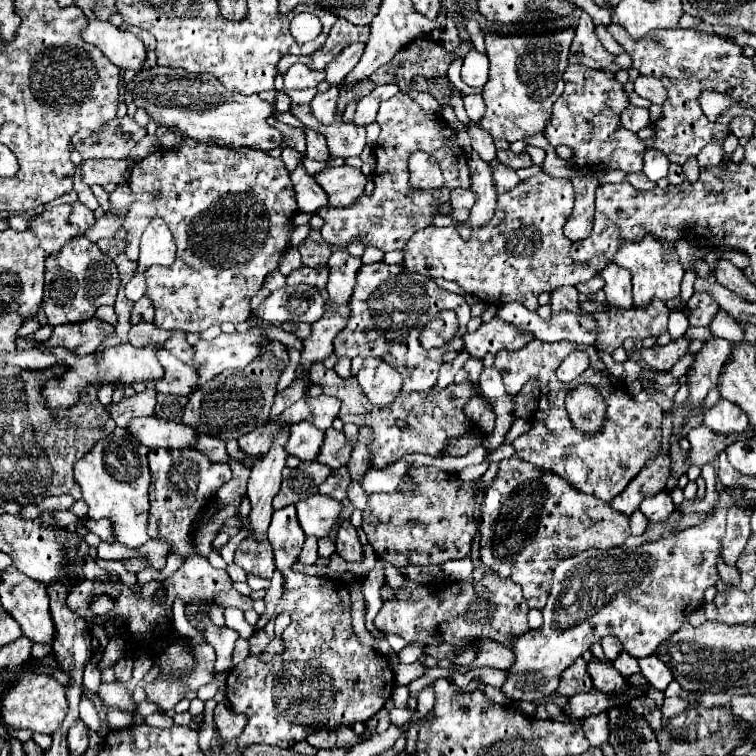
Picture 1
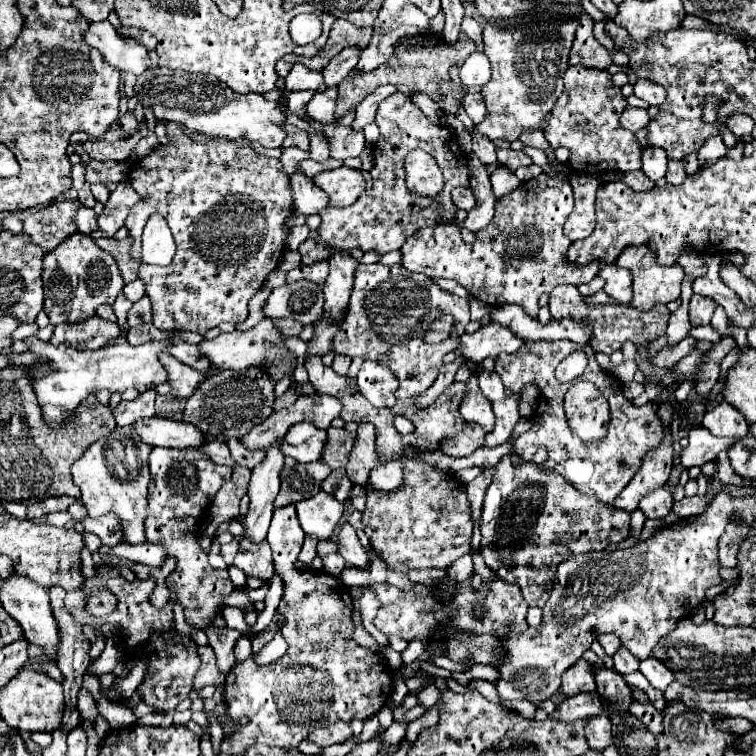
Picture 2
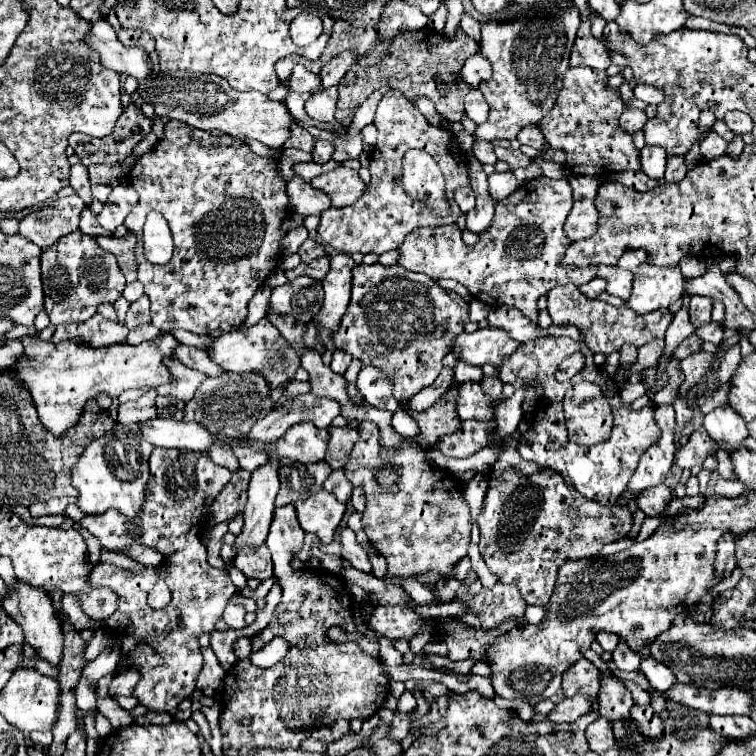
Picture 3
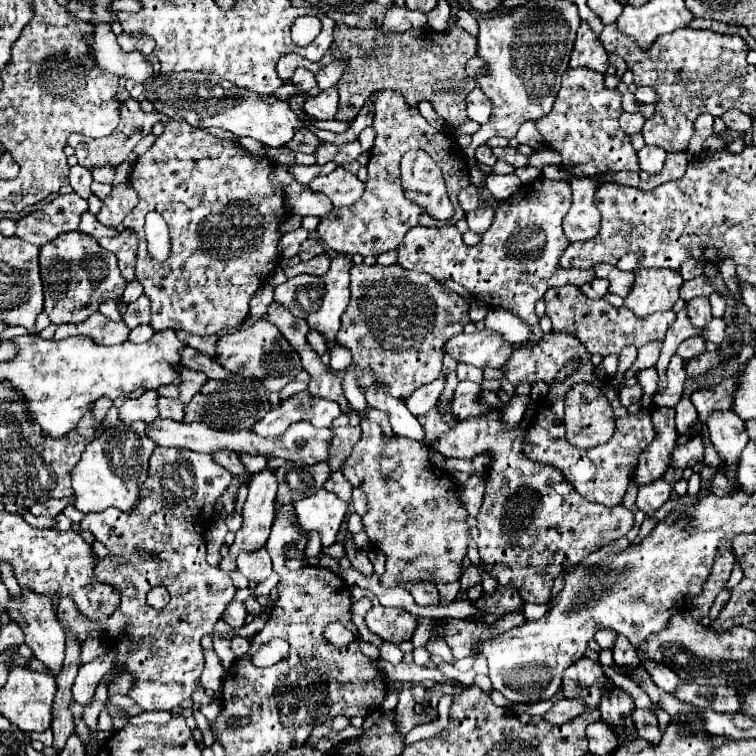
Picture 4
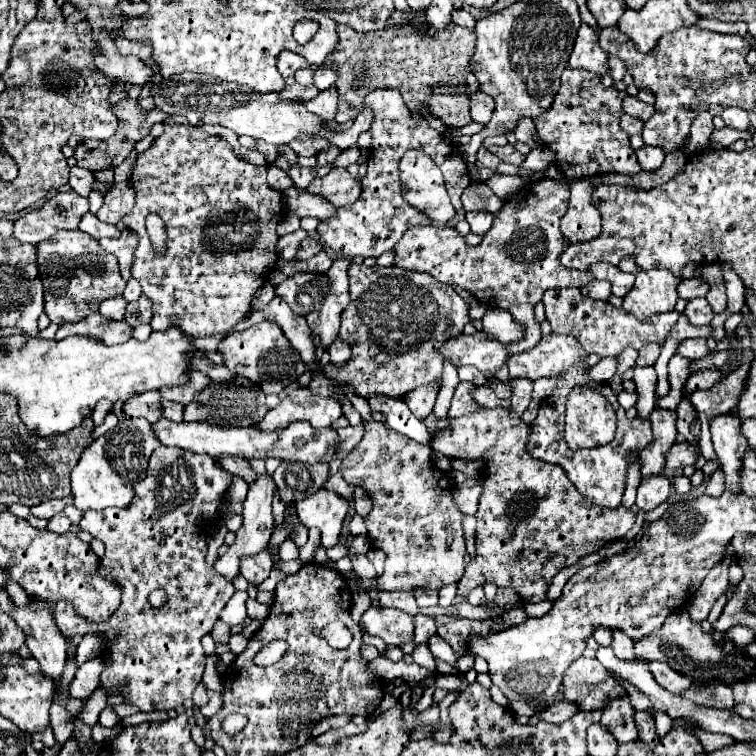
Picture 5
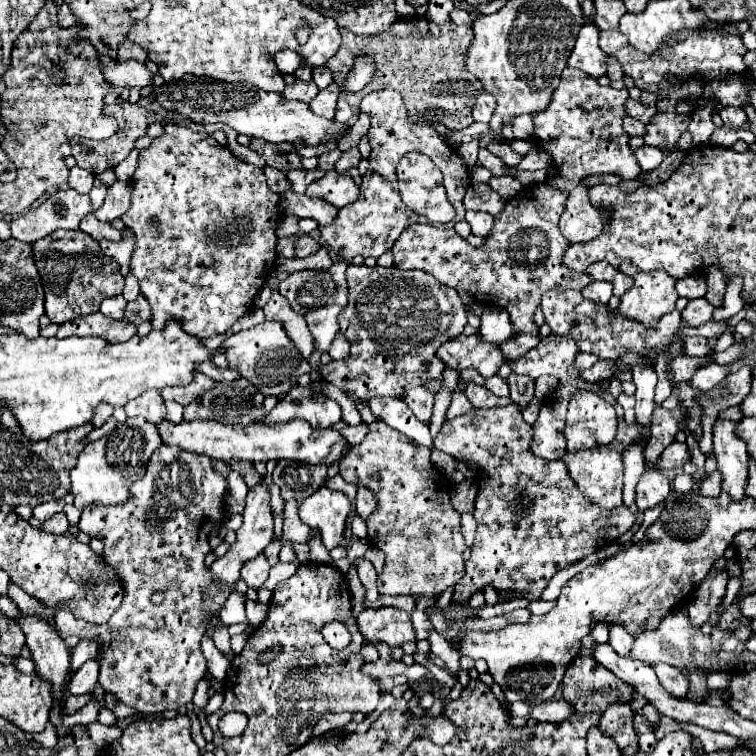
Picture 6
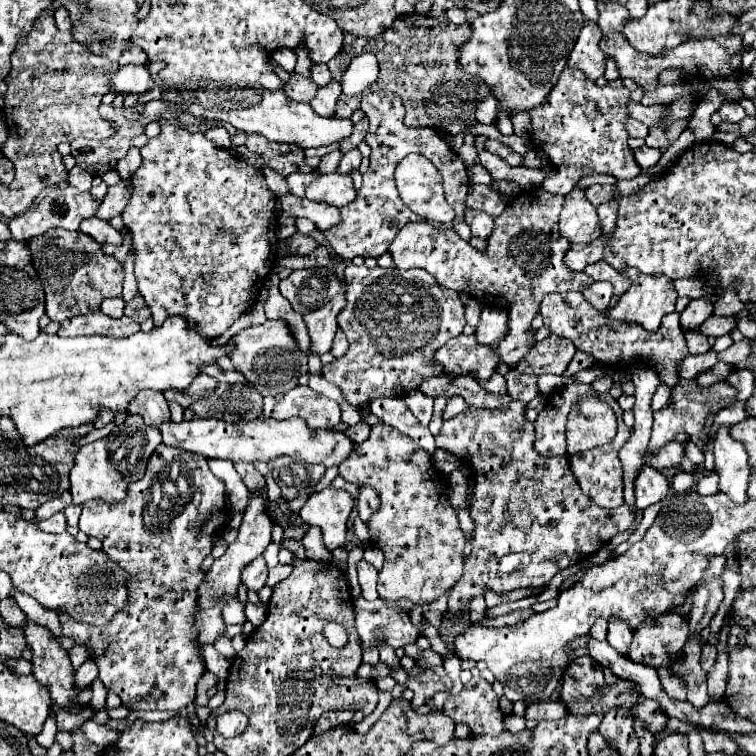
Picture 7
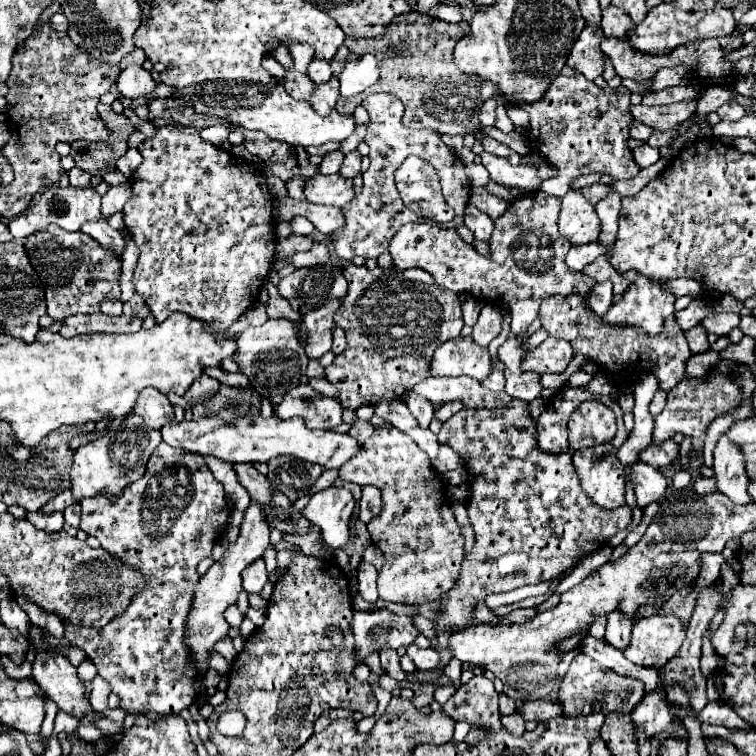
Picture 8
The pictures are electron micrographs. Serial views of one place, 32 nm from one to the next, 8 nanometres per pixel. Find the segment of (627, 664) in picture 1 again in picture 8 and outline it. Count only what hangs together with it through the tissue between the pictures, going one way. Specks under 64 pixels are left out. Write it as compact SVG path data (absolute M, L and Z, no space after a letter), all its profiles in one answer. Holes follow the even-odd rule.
M612 612L612 616L608 616L606 642L622 652L626 644L630 644L630 630L632 630L632 624L628 624L626 616L620 616L620 612Z

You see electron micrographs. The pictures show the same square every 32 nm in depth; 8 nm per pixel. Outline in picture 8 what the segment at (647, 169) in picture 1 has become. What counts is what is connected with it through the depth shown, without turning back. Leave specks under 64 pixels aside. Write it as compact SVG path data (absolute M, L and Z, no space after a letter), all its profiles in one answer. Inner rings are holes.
M640 146L634 150L634 160L640 168L648 168L660 160L660 150L650 148L650 146Z

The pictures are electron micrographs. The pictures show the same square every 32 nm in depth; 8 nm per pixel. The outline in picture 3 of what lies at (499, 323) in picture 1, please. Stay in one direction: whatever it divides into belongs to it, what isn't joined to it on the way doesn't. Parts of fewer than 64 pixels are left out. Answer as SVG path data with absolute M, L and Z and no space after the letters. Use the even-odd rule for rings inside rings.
M480 328L474 334L460 334L454 342L454 356L466 364L482 366L486 360L494 366L500 364L504 356L510 356L520 346L518 340L510 338L508 332L500 328Z

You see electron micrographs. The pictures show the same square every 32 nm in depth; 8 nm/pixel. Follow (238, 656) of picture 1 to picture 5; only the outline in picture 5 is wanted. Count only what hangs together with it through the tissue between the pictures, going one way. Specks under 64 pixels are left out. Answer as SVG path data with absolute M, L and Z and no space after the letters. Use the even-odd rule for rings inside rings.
M232 634L228 646L230 646L230 650L232 650L236 656L240 656L240 654L246 650L246 646L248 646L248 638L244 638L242 634Z

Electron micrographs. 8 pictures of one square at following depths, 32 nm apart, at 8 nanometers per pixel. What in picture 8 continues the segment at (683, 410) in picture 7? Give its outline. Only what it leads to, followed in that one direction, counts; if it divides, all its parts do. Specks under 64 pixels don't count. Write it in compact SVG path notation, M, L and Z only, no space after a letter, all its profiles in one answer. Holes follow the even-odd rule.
M716 374L712 380L702 382L700 378L684 378L676 388L668 392L668 402L666 408L654 416L654 434L652 434L652 444L660 446L662 442L674 438L674 434L690 434L690 436L702 436L710 422L722 414L730 412L740 404L740 386L732 382L730 376L726 374Z

